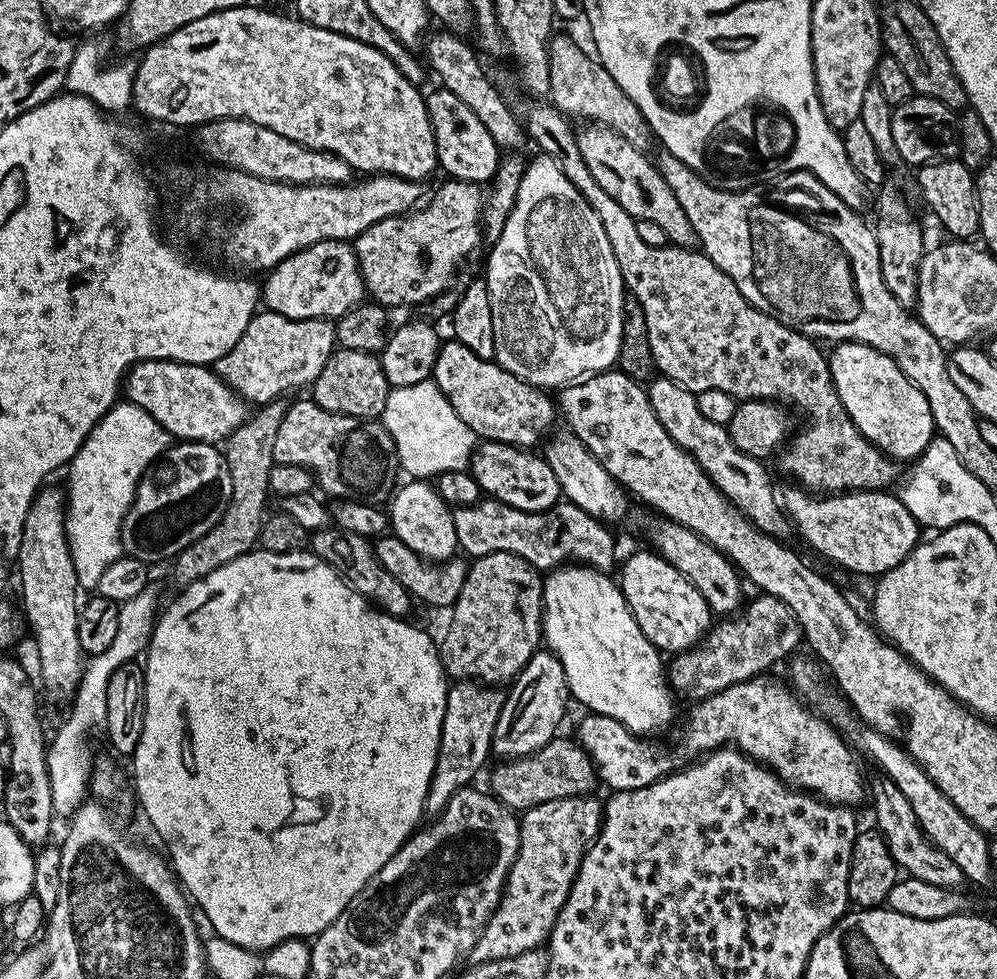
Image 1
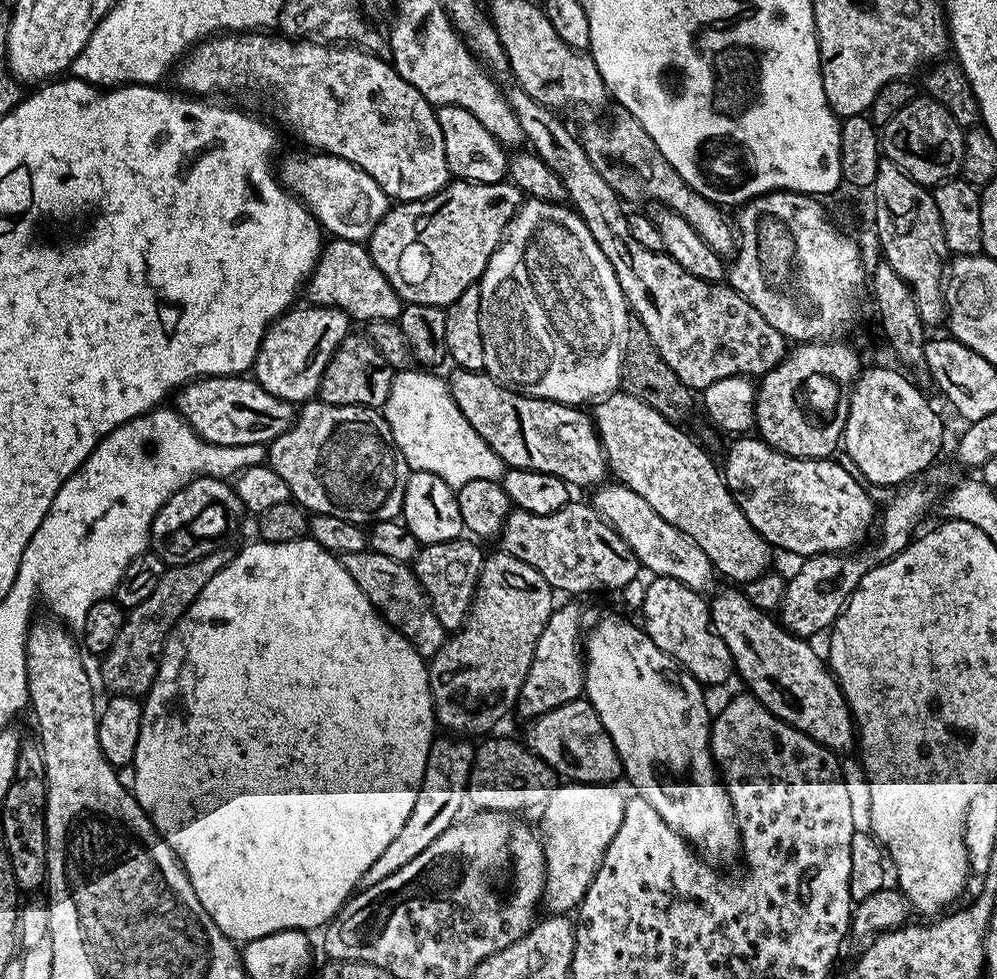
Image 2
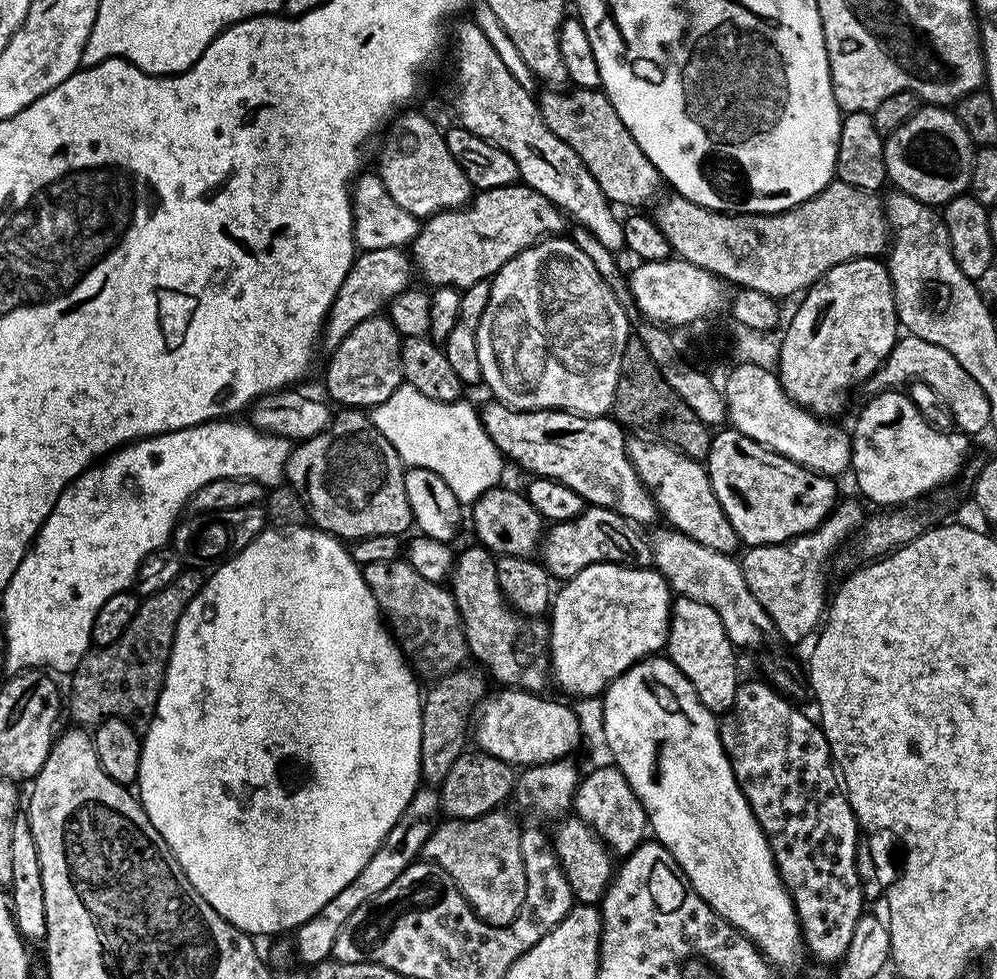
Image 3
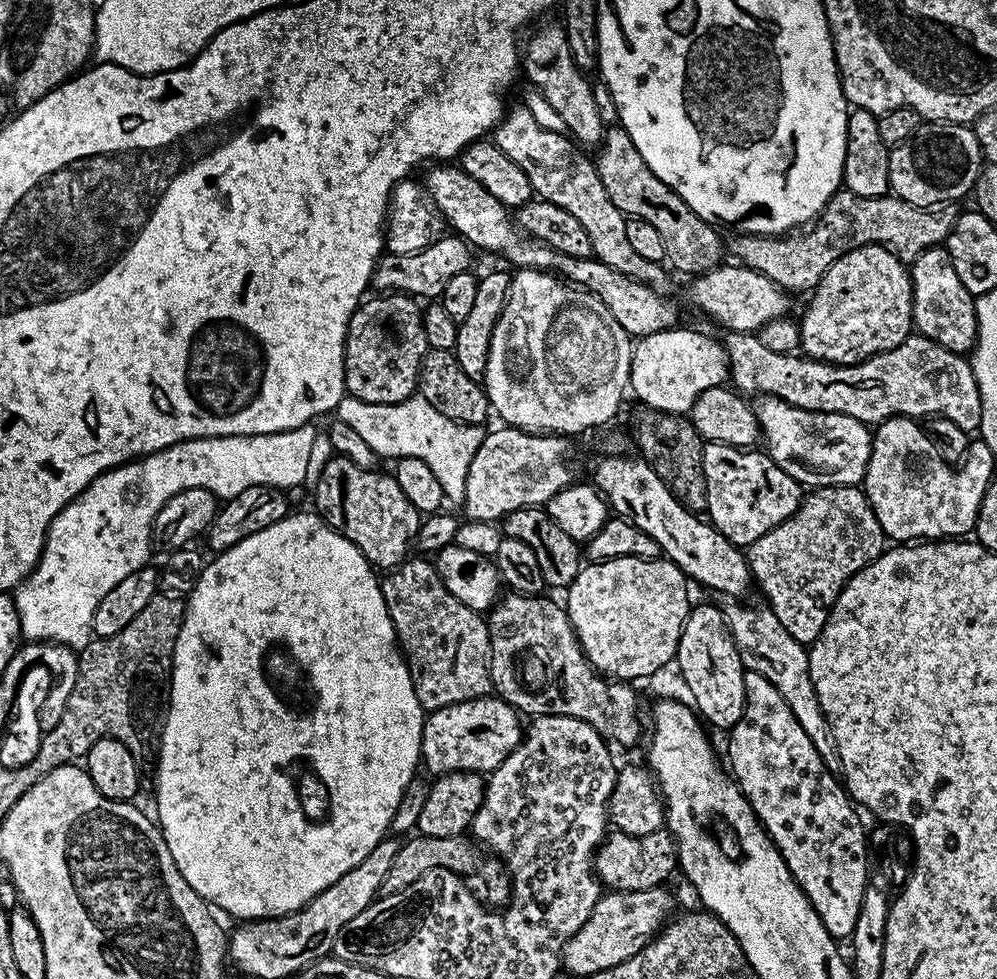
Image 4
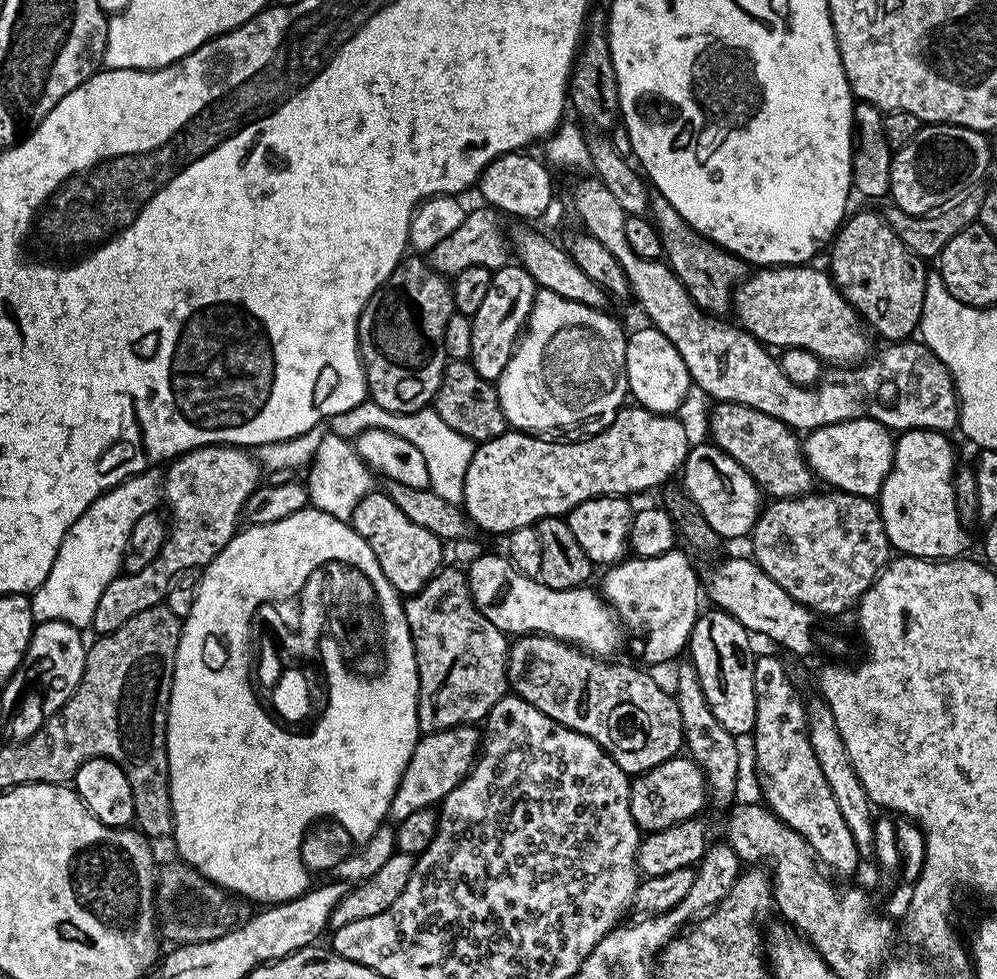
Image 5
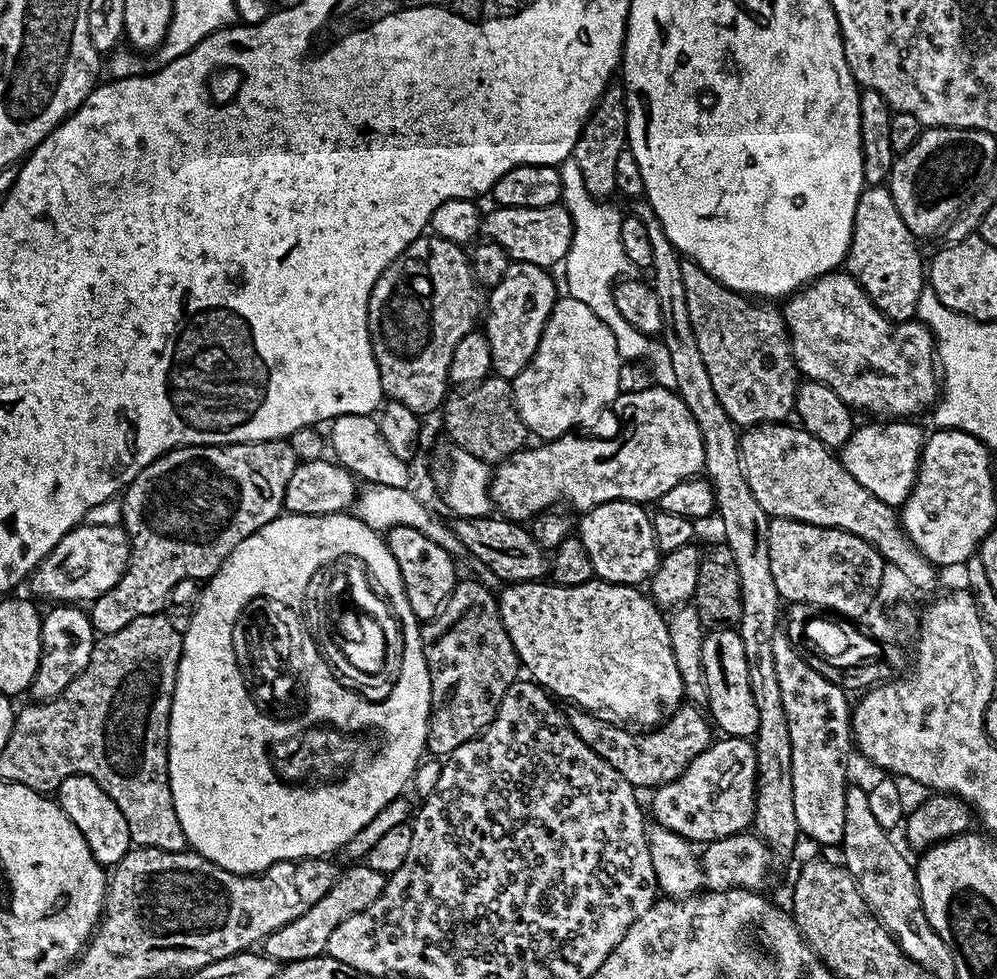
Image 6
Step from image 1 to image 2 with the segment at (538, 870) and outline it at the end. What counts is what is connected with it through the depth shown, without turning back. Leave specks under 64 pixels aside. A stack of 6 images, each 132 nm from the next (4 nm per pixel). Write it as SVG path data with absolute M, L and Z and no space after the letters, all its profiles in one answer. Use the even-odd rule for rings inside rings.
M560 782L557 783L556 787L553 788L552 793L548 796L548 801L543 804L543 806L539 809L538 815L540 815L540 834L538 830L538 836L539 839L542 841L542 904L543 907L546 906L549 909L547 910L549 913L552 914L568 914L571 913L573 910L579 908L580 903L582 902L582 898L586 894L586 890L590 886L590 882L594 882L594 874L598 870L598 866L602 862L602 858L606 854L606 846L610 846L610 842L614 838L614 834L618 834L618 826L622 826L622 814L626 814L626 802L628 801L629 797L626 795L626 793L623 792L622 789L620 789L621 785L619 783L613 782L610 784L578 784L575 782Z

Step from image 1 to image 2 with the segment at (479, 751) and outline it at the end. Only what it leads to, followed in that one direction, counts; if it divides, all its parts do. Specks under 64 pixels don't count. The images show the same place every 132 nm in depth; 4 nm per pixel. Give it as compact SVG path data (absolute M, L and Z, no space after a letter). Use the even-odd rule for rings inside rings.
M464 738L440 739L433 739L430 746L430 754L426 758L426 770L422 774L422 782L418 786L418 798L414 798L414 810L410 810L410 818L406 818L401 832L390 841L390 846L382 850L382 858L378 858L378 862L374 862L374 866L370 866L366 874L362 874L360 888L369 888L382 882L382 878L390 878L390 874L398 874L402 866L407 866L411 860L417 858L426 846L430 846L464 812L462 810L466 808L468 779L476 750Z

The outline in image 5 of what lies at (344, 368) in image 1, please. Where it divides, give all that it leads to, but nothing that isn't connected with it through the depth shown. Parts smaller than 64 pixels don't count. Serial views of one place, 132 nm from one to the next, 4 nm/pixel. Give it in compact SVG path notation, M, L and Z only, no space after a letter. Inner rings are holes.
M412 254L401 260L390 278L386 278L386 282L382 282L380 289L366 302L356 331L356 344L360 348L360 362L364 365L364 380L368 383L371 403L382 406L382 410L410 414L429 407L435 401L446 363L446 322L450 322L453 311L451 283L435 272L427 259Z

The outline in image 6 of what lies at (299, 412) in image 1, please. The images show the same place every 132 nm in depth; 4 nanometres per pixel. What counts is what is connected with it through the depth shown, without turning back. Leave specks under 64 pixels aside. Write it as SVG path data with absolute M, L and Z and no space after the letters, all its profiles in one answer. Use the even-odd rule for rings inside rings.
M396 525L389 529L386 539L390 554L394 554L394 562L398 562L410 610L414 610L415 618L421 622L433 620L456 585L454 557L437 542L432 542L425 534L408 525Z

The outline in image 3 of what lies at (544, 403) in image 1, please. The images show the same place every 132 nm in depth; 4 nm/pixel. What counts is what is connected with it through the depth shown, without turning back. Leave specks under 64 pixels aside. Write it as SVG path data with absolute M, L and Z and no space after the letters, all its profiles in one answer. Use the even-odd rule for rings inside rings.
M491 403L485 408L479 409L480 421L486 434L490 434L490 438L501 456L507 458L511 463L513 460L514 463L521 464L526 471L532 472L528 474L533 477L545 476L570 486L570 490L574 490L582 497L585 505L609 508L612 512L617 512L618 515L631 520L637 526L657 523L657 521L655 522L658 520L656 503L647 488L644 487L644 483L638 478L638 474L630 462L626 432L619 420L608 414L579 416L577 412L562 412L555 408L539 408L536 412L523 412L521 408L511 408L508 404Z

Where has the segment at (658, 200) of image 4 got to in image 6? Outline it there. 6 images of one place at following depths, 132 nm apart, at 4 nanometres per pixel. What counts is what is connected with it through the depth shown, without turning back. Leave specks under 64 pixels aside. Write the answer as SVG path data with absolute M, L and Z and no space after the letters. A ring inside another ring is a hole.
M685 259L682 263L682 282L686 286L686 311L690 313L690 326L694 326L694 339L698 342L698 350L702 354L702 362L706 362L706 374L710 374L710 382L714 386L714 394L718 394L718 402L722 402L722 410L741 429L752 428L755 424L774 424L784 422L793 415L796 406L796 390L802 383L796 360L792 356L792 343L788 341L788 328L784 325L784 317L779 307L771 308L768 302L753 302L742 292L735 292L722 286L700 264Z

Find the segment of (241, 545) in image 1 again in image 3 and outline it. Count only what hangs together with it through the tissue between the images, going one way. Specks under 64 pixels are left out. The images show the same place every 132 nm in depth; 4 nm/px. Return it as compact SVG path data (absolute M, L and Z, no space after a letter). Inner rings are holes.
M182 570L170 586L162 586L158 594L150 594L143 597L140 609L134 614L130 626L114 642L110 642L105 648L93 647L81 660L75 672L70 676L72 681L72 693L66 696L66 712L72 715L71 723L76 726L95 726L109 718L122 718L128 724L146 726L153 720L156 714L156 703L160 697L160 691L164 685L164 675L168 672L168 659L172 653L172 639L178 630L178 622L184 611L188 609L188 603L200 592L206 579L205 573L200 570Z

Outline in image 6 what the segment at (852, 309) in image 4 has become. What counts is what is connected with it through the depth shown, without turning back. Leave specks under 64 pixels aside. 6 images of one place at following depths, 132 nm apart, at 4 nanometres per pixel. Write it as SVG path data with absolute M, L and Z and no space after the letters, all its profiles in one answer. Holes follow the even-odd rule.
M884 184L865 187L854 210L854 226L846 257L846 271L860 283L862 290L874 302L874 306L889 320L910 320L916 316L920 295L926 287L926 260L920 257L920 248L916 244L919 244L917 237L912 235L906 222L902 222L902 214L898 214L898 206L894 206L891 191Z

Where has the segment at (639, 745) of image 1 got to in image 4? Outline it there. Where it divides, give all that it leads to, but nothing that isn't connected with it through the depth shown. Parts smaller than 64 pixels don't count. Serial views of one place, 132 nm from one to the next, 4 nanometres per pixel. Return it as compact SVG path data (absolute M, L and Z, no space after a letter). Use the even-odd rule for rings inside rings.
M489 694L477 700L458 702L449 708L439 708L437 712L427 713L424 733L420 739L420 754L423 767L432 771L433 777L443 776L445 772L478 772L490 774L519 746L522 739L521 713L495 695Z

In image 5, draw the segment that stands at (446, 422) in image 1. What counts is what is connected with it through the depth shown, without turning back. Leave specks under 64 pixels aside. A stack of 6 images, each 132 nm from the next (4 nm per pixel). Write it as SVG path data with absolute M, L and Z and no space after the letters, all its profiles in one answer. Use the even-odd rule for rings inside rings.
M365 402L350 410L342 410L342 414L334 414L330 417L330 432L348 441L355 441L356 437L366 430L384 430L390 434L398 434L398 438L406 438L406 442L418 446L422 458L426 458L426 470L430 470L428 487L434 494L446 498L446 502L463 505L464 483L474 444L462 434L458 434L458 430L446 426L446 422L442 422L442 418L436 413L435 407L429 406L417 412L402 414L382 410L382 406Z

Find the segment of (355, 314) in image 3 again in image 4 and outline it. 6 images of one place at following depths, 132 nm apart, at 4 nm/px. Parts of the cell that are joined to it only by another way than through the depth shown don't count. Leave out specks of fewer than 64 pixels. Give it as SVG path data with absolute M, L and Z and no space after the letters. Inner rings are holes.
M445 234L426 246L426 250L418 250L418 254L381 255L372 272L371 287L380 294L403 292L413 298L425 296L425 301L432 302L440 297L442 290L446 290L450 278L473 267L472 255L474 252L467 240L455 234Z

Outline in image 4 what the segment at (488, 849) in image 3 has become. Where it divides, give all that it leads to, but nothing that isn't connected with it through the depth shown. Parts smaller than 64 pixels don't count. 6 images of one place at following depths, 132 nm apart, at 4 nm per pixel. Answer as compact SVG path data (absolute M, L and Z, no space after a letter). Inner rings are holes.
M419 834L408 839L401 843L398 854L394 854L394 862L390 865L390 870L380 887L383 895L389 896L398 890L406 890L406 886L410 886L417 881L422 874L426 874L435 868L445 868L464 878L469 878L468 876L472 876L477 872L484 879L484 888L488 891L489 901L487 900L487 903L492 906L507 905L510 899L510 877L505 865L492 854L488 854L488 857L484 860L483 854L480 853L481 845L475 839L469 838L467 835L430 838Z

